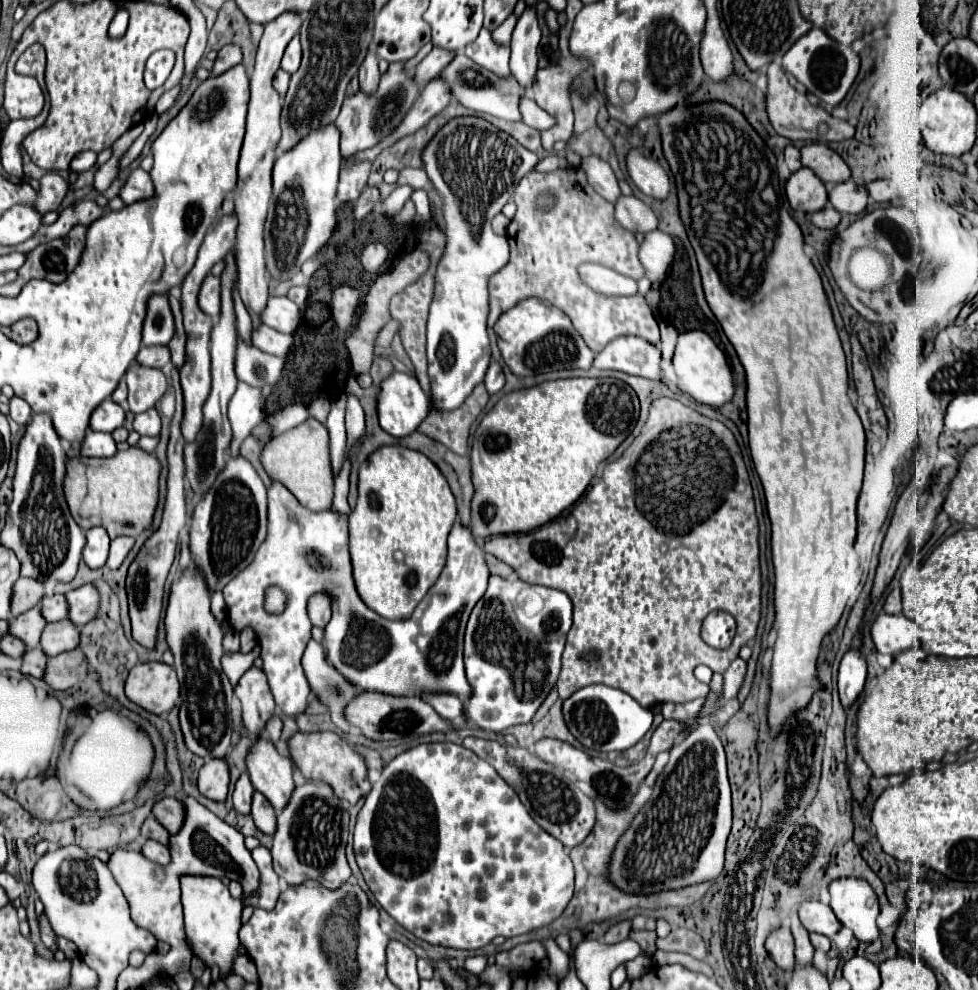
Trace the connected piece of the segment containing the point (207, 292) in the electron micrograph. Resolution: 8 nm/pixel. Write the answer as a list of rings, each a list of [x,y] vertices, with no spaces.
[[[207,275],[203,279],[203,285],[201,285],[201,291],[199,291],[197,303],[199,303],[199,309],[205,315],[209,315],[213,319],[219,317],[219,277]]]

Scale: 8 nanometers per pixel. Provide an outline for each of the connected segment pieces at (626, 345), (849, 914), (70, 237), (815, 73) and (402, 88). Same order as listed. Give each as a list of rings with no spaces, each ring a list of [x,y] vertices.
[[[619,337],[611,341],[601,353],[595,355],[593,367],[615,369],[629,375],[639,375],[645,379],[661,379],[659,369],[659,349],[641,341],[639,337]]]
[[[847,877],[833,881],[829,885],[829,893],[831,909],[841,925],[851,929],[859,941],[873,943],[879,937],[879,901],[871,885],[867,885],[867,881]]]
[[[75,225],[65,239],[43,243],[27,253],[23,267],[19,269],[19,289],[31,279],[47,279],[51,283],[63,283],[67,275],[77,267],[85,249],[85,225]]]
[[[813,27],[809,33],[799,37],[795,45],[783,55],[783,69],[793,73],[795,79],[803,83],[811,95],[829,105],[839,105],[859,73],[859,55],[851,47],[839,45],[823,29]]]
[[[391,63],[373,97],[365,97],[363,93],[347,97],[337,121],[333,123],[341,135],[341,157],[349,157],[361,149],[369,149],[369,145],[375,145],[377,141],[381,141],[381,137],[389,137],[389,129],[393,129],[393,125],[397,125],[397,121],[401,121],[401,117],[409,111],[409,105],[413,105],[419,91],[421,89],[417,89],[417,85],[409,81],[409,75],[403,73],[403,63]]]

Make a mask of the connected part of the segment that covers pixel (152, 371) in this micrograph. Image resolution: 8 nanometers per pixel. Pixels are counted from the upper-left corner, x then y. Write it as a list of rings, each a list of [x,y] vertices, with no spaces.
[[[137,361],[131,363],[131,367],[127,369],[125,381],[129,387],[129,397],[127,397],[129,411],[135,415],[151,409],[167,389],[165,375],[161,369],[145,367]]]

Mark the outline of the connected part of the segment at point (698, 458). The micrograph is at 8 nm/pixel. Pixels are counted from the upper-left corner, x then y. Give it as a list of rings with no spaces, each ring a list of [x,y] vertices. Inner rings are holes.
[[[661,397],[651,403],[649,409],[649,419],[641,431],[641,435],[635,437],[635,441],[629,445],[629,449],[613,463],[609,463],[603,471],[603,477],[587,489],[587,493],[561,517],[555,521],[529,531],[529,533],[517,533],[517,535],[497,535],[491,537],[485,543],[485,551],[493,553],[497,559],[505,561],[515,569],[515,573],[527,581],[527,583],[537,583],[545,587],[557,587],[565,591],[571,601],[573,601],[573,627],[567,635],[567,645],[563,651],[563,667],[557,679],[557,689],[559,697],[565,699],[577,689],[591,685],[591,683],[605,683],[609,687],[617,687],[625,693],[629,693],[641,707],[649,709],[655,703],[687,703],[693,699],[704,698],[709,692],[708,688],[701,688],[701,683],[693,677],[693,669],[701,663],[711,667],[717,673],[725,673],[729,663],[737,659],[739,649],[747,643],[751,643],[757,635],[757,625],[761,619],[761,569],[759,569],[759,523],[753,507],[753,493],[751,493],[751,483],[747,477],[747,469],[741,457],[741,449],[733,437],[733,433],[715,419],[703,417],[691,407],[683,405],[677,399]],[[711,611],[727,611],[735,617],[737,621],[737,633],[733,643],[727,649],[711,649],[703,639],[701,639],[701,623]],[[585,651],[597,651],[601,657],[595,663],[585,663],[579,659],[581,653]]]

